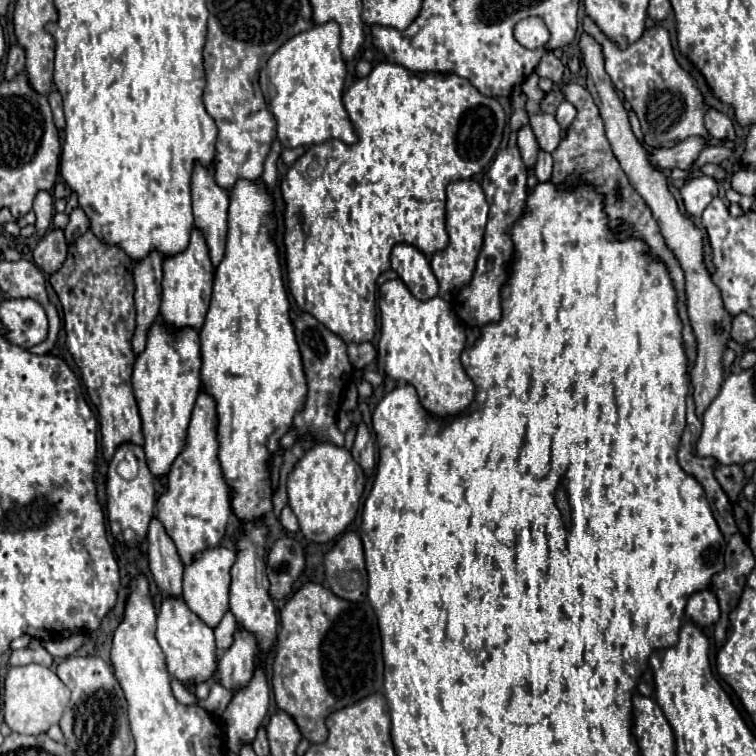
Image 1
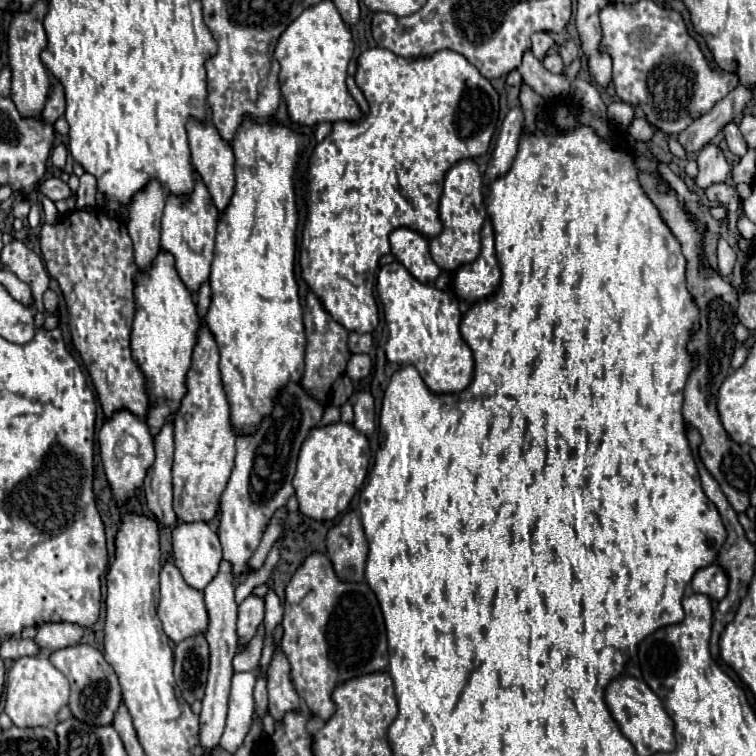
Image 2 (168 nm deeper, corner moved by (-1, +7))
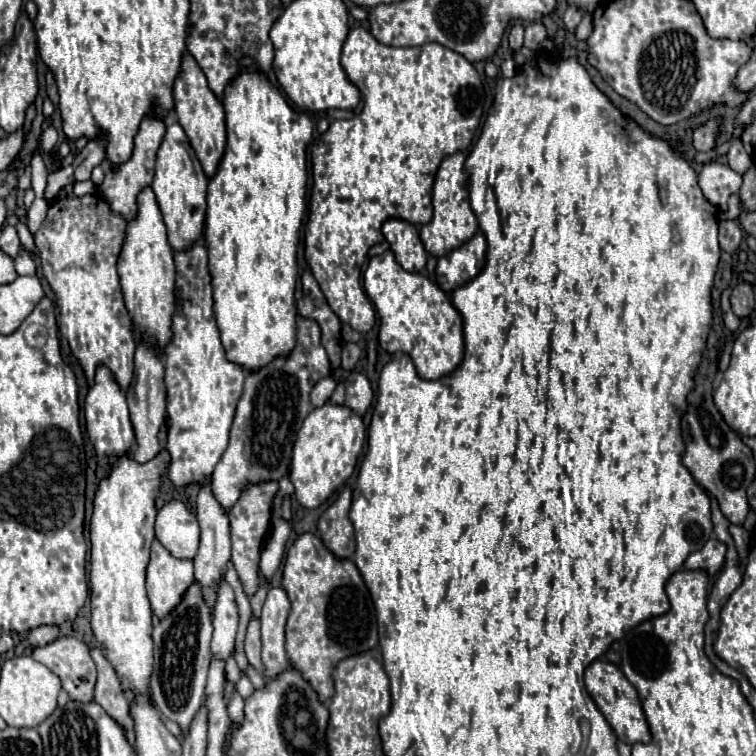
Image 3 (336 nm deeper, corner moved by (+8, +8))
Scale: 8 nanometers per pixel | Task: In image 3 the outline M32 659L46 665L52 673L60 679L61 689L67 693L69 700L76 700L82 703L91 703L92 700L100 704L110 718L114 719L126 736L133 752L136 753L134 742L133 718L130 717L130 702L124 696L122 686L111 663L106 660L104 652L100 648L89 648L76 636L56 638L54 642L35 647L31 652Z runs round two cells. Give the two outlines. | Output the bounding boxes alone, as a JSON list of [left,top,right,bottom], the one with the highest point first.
[[31,636,97,703],[91,648,136,753]]

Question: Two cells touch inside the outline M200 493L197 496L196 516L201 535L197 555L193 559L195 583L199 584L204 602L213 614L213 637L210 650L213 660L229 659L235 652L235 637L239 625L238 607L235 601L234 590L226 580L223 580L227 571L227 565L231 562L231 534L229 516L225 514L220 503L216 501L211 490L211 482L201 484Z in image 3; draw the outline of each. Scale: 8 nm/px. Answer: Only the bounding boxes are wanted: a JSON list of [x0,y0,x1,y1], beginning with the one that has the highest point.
[[193,482,231,612],[210,580,239,661]]

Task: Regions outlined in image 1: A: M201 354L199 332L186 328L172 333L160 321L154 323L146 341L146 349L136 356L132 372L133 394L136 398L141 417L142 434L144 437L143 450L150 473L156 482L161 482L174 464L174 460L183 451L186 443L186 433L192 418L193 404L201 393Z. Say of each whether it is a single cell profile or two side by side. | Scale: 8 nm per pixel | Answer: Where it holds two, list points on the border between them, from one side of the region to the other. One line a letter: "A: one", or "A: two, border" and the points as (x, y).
A: one

